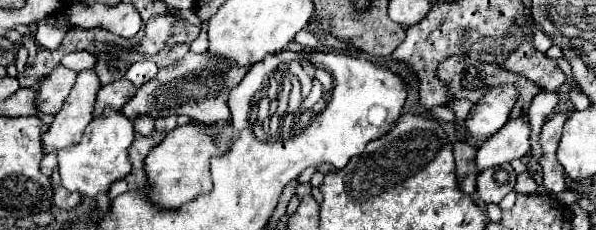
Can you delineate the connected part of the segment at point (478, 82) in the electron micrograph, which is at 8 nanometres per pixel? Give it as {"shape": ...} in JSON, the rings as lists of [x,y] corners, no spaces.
{"shape":[[[451,55],[451,57],[447,57],[447,59],[439,65],[439,79],[449,87],[449,91],[453,93],[455,99],[469,99],[469,101],[473,101],[473,103],[479,101],[481,95],[485,95],[485,91],[487,91],[489,87],[495,87],[495,85],[499,85],[499,83],[517,83],[519,91],[525,91],[525,113],[511,113],[511,119],[515,119],[515,117],[527,117],[527,109],[529,109],[529,105],[531,105],[531,99],[533,99],[533,97],[537,95],[537,91],[539,91],[539,87],[537,87],[533,81],[525,79],[525,77],[519,75],[519,73],[511,73],[511,71],[507,71],[507,69],[503,69],[503,67],[499,67],[499,65],[493,65],[493,63],[481,63],[481,61],[477,61],[477,59],[465,57],[465,55]]]}

